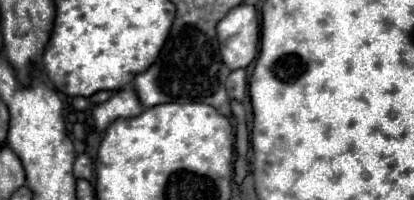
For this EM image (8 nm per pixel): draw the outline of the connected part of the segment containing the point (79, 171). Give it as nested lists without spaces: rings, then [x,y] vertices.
[[[80,154],[80,156],[76,158],[76,162],[74,162],[74,176],[76,176],[76,178],[86,178],[86,180],[90,180],[92,174],[94,174],[94,170],[92,170],[90,158],[88,158],[86,154]]]

